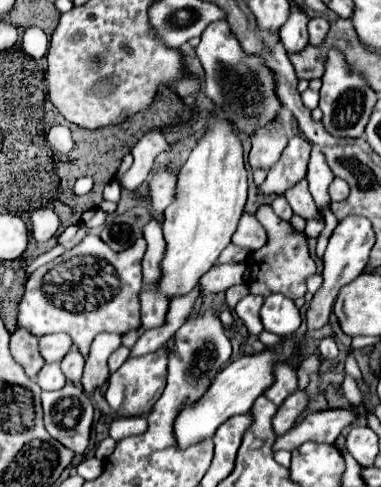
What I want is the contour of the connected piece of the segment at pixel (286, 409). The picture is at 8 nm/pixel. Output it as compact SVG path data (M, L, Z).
M297 390L289 398L285 398L285 402L279 406L277 414L273 416L273 432L275 432L275 436L285 434L295 424L297 416L305 410L307 402L309 402L309 396L305 392L301 392L301 390Z

